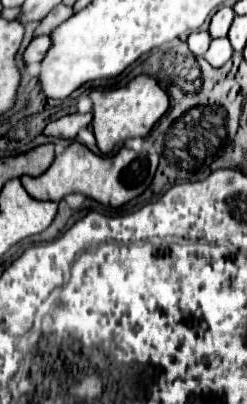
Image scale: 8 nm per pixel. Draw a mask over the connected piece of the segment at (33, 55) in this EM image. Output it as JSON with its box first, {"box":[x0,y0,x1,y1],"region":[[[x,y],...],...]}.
{"box":[25,36,51,66],"region":[[[37,36],[37,38],[33,38],[33,42],[25,50],[25,62],[27,62],[27,66],[41,64],[41,60],[45,58],[45,52],[47,52],[49,44],[51,44],[51,36]]]}

